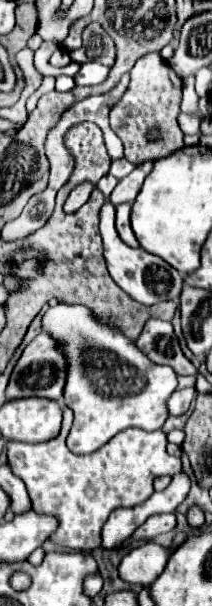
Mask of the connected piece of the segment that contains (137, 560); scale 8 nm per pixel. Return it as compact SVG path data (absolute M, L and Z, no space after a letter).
M143 542L123 556L119 564L119 576L129 584L141 584L143 588L147 588L161 574L167 558L167 548L153 542Z

